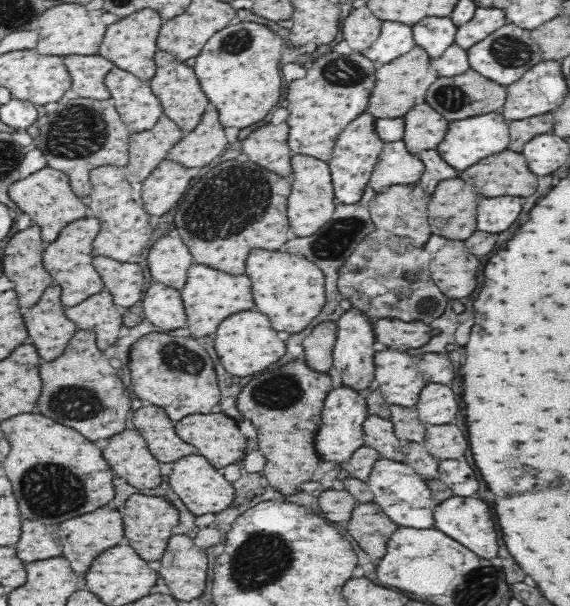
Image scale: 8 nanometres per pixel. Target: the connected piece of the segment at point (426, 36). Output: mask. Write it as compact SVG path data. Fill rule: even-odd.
M426 17L410 26L415 44L421 46L430 58L438 58L450 44L454 43L456 26L450 18Z

